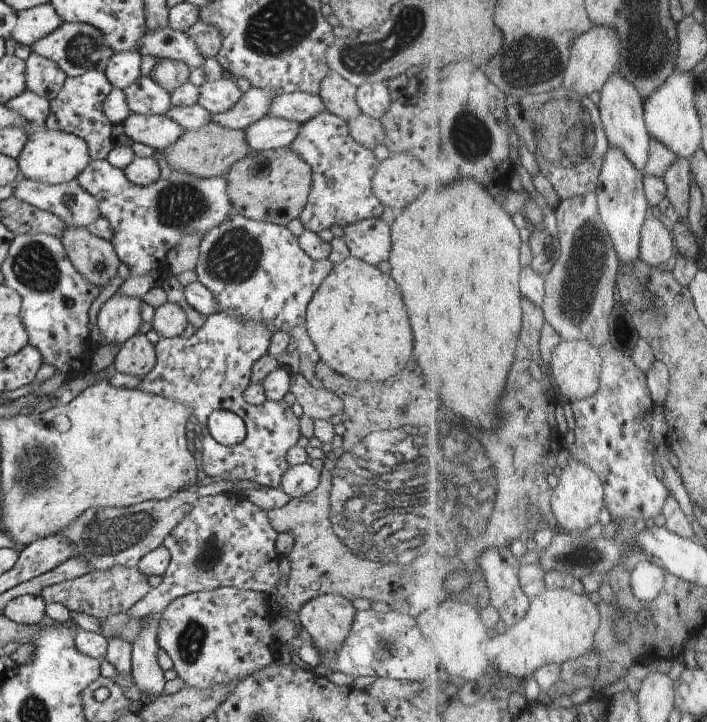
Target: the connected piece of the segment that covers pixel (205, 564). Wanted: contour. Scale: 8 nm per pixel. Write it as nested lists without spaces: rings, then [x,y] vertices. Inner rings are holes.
[[[224,492],[201,496],[195,507],[163,540],[163,545],[170,551],[171,561],[162,583],[151,588],[128,614],[134,618],[148,618],[160,614],[175,598],[220,586],[265,594],[274,592],[283,576],[275,547],[277,536],[267,511],[242,494]]]

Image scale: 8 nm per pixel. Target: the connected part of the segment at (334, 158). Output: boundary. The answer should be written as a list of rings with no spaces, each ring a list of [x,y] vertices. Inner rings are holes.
[[[319,112],[301,123],[298,136],[289,149],[312,169],[310,194],[299,216],[306,231],[318,233],[331,226],[346,228],[364,219],[380,218],[385,206],[371,190],[371,182],[380,162],[372,149],[352,138],[348,122],[331,112]]]

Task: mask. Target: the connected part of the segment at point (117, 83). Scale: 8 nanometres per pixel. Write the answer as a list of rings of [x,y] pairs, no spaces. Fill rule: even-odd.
[[[138,51],[114,53],[108,59],[104,73],[114,89],[124,90],[140,77],[140,59]]]

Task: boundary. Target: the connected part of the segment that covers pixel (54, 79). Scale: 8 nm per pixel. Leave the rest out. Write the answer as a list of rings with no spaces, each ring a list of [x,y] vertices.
[[[36,53],[25,60],[26,88],[46,100],[52,101],[58,96],[66,77],[55,62]]]

